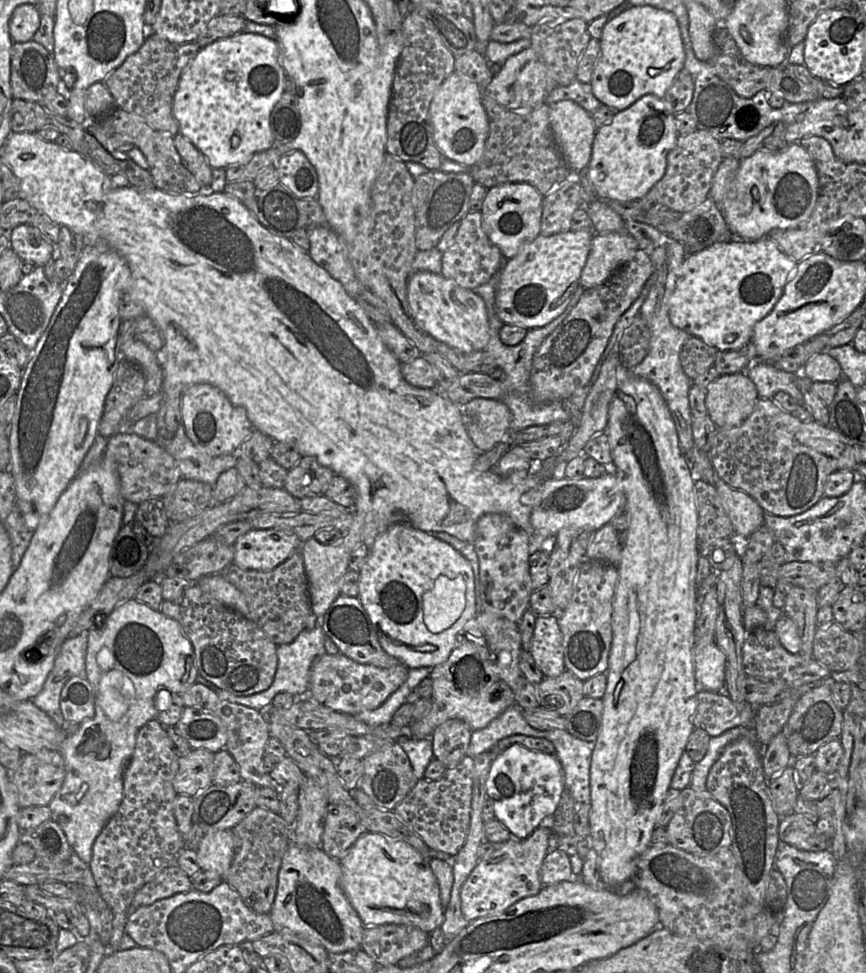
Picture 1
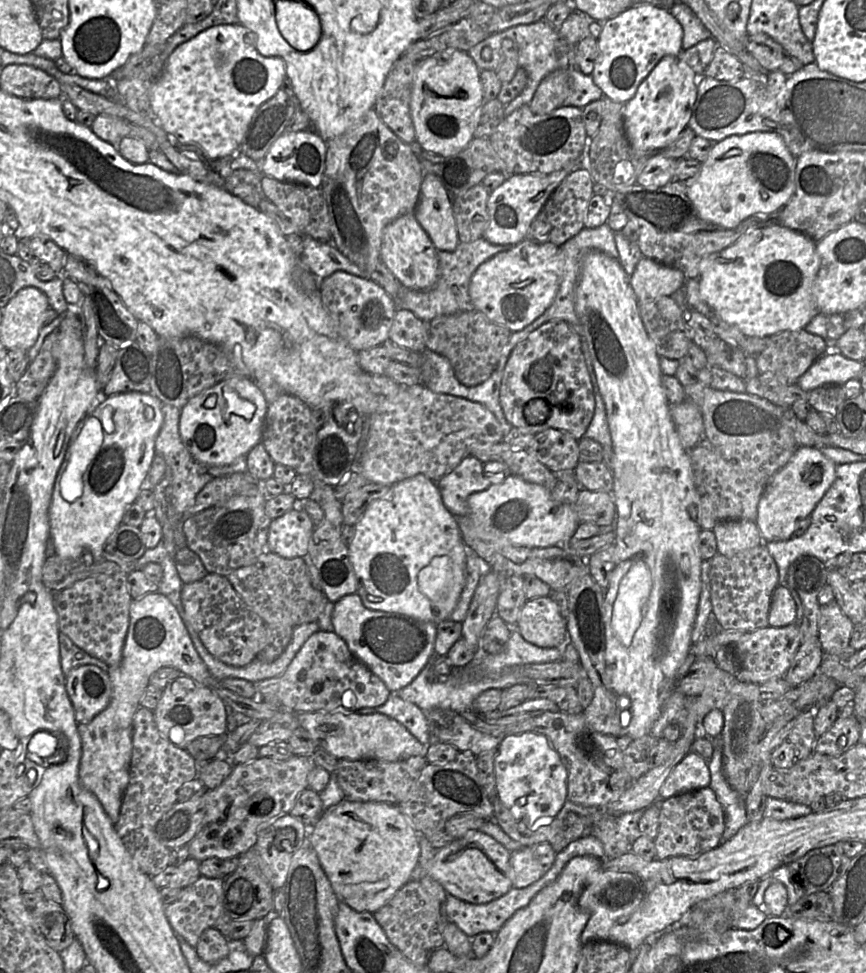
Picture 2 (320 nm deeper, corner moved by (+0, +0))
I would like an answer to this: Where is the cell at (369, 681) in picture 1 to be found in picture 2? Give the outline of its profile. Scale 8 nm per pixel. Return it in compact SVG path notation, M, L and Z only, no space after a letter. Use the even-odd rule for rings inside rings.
M323 630L308 638L282 675L253 685L261 700L264 695L274 695L279 698L281 708L292 713L354 713L361 708L382 705L391 694L382 680L355 658L336 633Z

